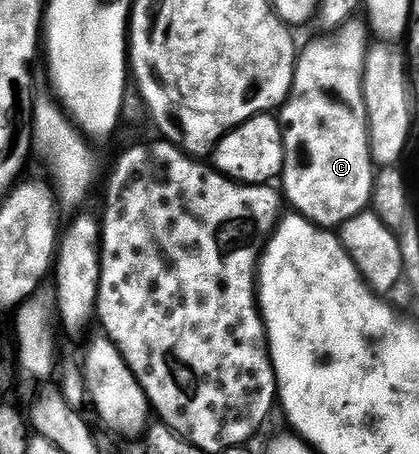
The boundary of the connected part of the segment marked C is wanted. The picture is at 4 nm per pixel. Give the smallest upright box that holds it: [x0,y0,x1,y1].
[279,18,375,230]

